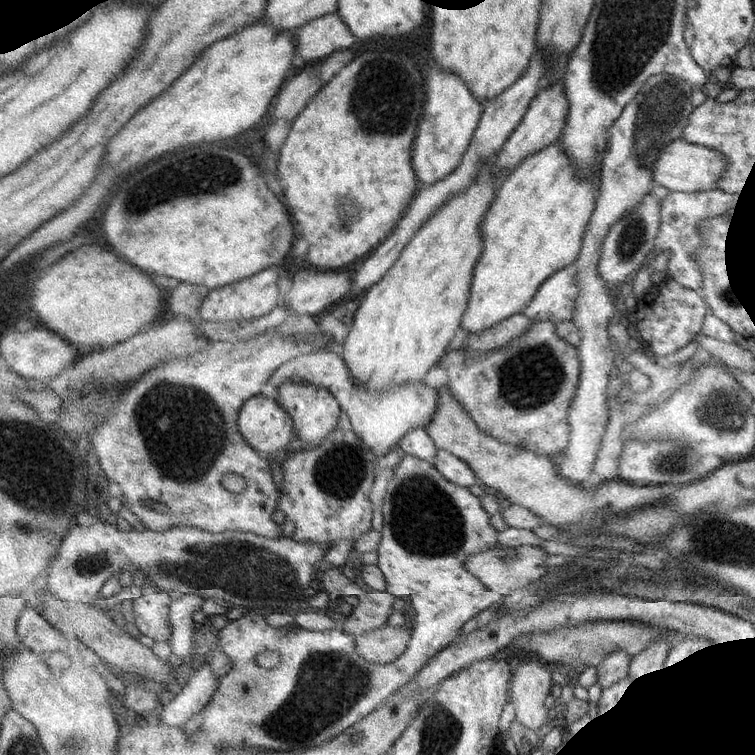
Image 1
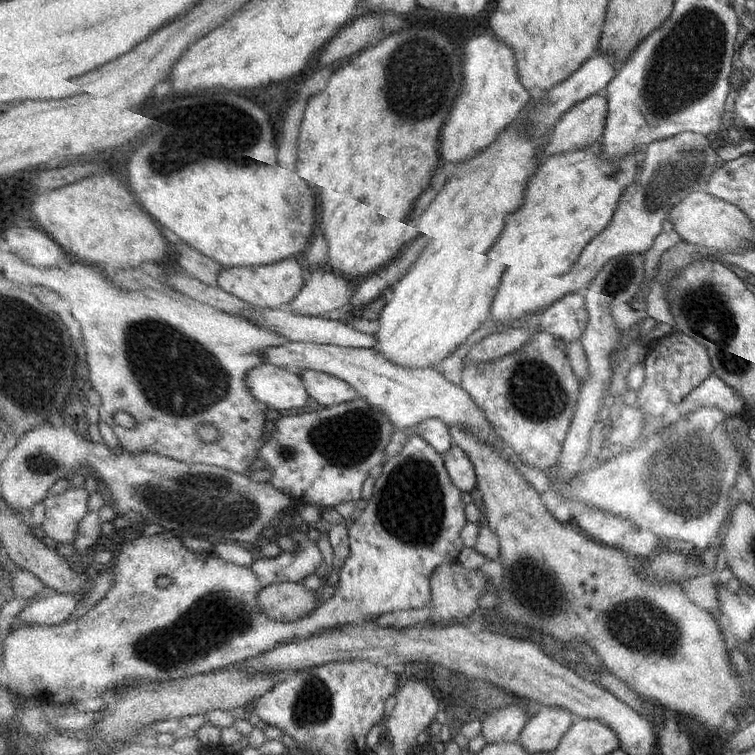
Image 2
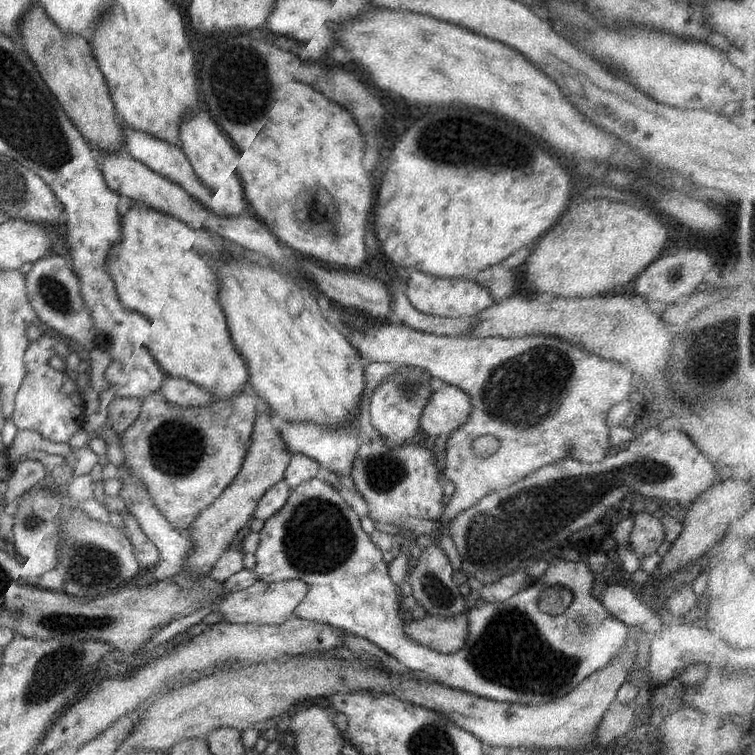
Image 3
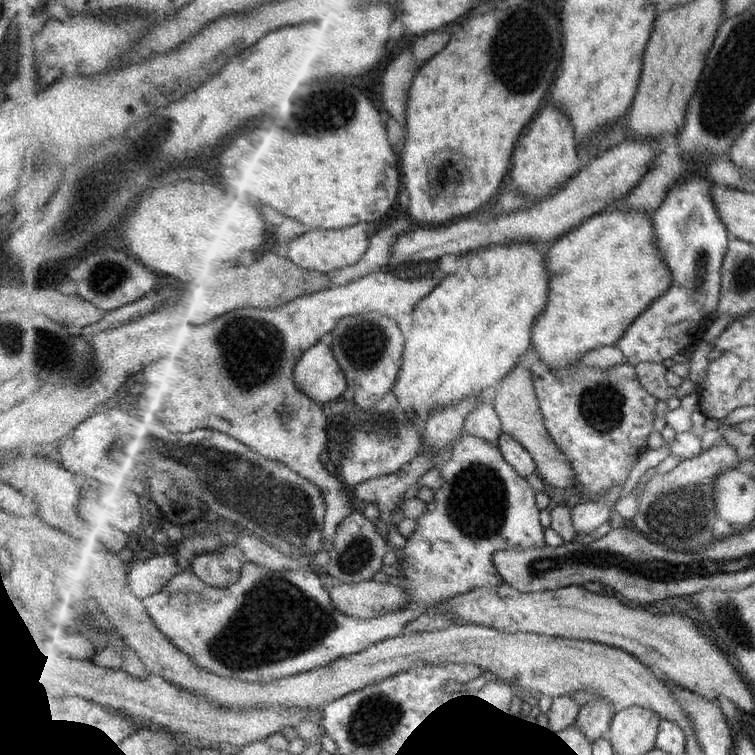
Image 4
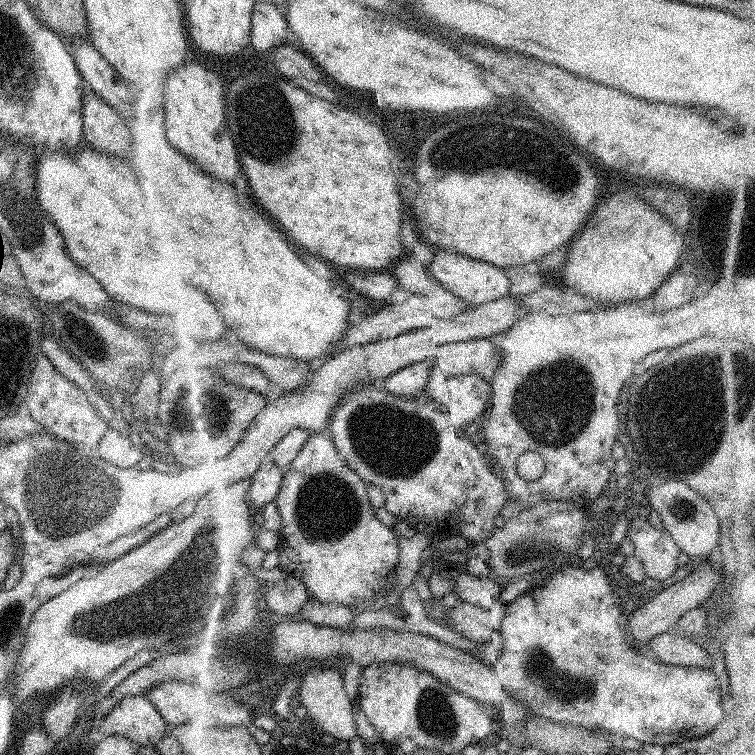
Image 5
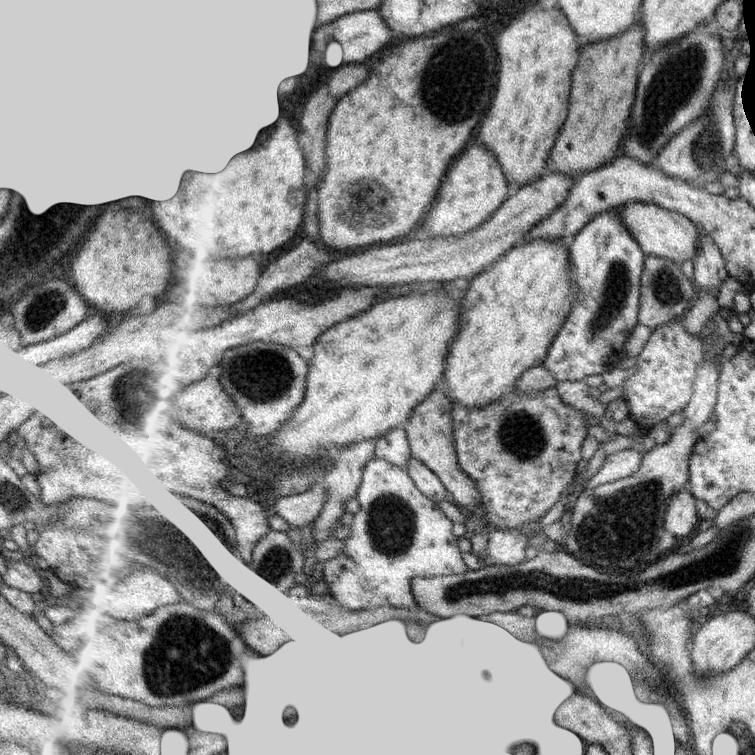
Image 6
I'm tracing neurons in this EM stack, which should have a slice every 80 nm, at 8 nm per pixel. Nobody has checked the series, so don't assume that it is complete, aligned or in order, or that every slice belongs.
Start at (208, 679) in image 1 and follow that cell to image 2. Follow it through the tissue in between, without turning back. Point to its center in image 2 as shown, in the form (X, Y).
(53, 611)

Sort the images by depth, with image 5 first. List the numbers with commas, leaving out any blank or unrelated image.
5, 2, 1, 3, 4, 6

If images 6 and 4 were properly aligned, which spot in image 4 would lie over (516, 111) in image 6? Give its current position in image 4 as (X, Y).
(586, 82)

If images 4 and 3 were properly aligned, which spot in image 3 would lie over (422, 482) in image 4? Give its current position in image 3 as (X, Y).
(367, 518)

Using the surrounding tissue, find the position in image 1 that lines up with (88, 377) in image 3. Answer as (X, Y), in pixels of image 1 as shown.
(623, 302)

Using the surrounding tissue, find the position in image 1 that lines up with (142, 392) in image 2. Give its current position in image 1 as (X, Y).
(156, 470)

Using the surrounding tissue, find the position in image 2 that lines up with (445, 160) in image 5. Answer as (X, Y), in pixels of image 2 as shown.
(241, 141)

